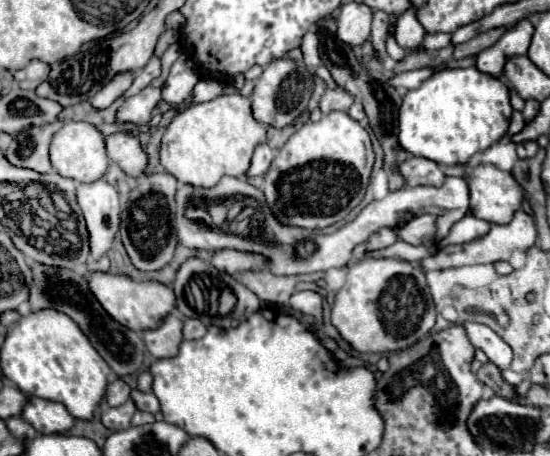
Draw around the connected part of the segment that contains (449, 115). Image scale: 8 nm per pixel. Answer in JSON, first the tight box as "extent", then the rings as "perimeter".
{"extent":[399,67,511,165],"perimeter":[[[475,67],[445,69],[431,75],[419,89],[407,91],[399,109],[399,145],[417,157],[437,161],[439,165],[465,165],[477,151],[485,151],[507,133],[511,119],[509,89],[503,81],[479,73]]]}

